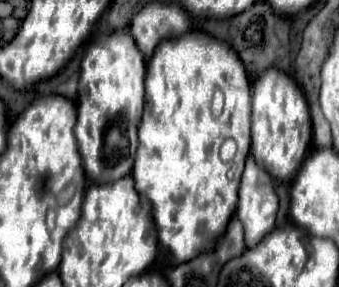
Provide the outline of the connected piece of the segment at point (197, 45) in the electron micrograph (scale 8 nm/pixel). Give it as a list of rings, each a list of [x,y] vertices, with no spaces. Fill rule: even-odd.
[[[189,31],[189,35],[181,35],[181,39],[169,39],[169,43],[161,43],[161,47],[157,47],[157,55],[153,55],[153,59],[147,63],[145,111],[139,125],[139,147],[135,155],[133,177],[137,191],[151,201],[159,245],[173,255],[173,263],[185,263],[197,253],[209,251],[215,245],[215,239],[223,235],[237,205],[237,187],[251,145],[249,117],[251,83],[233,47],[203,31]],[[213,87],[221,89],[225,95],[225,107],[219,117],[211,113]],[[227,137],[233,137],[239,147],[231,163],[223,163],[219,157],[219,147]]]

